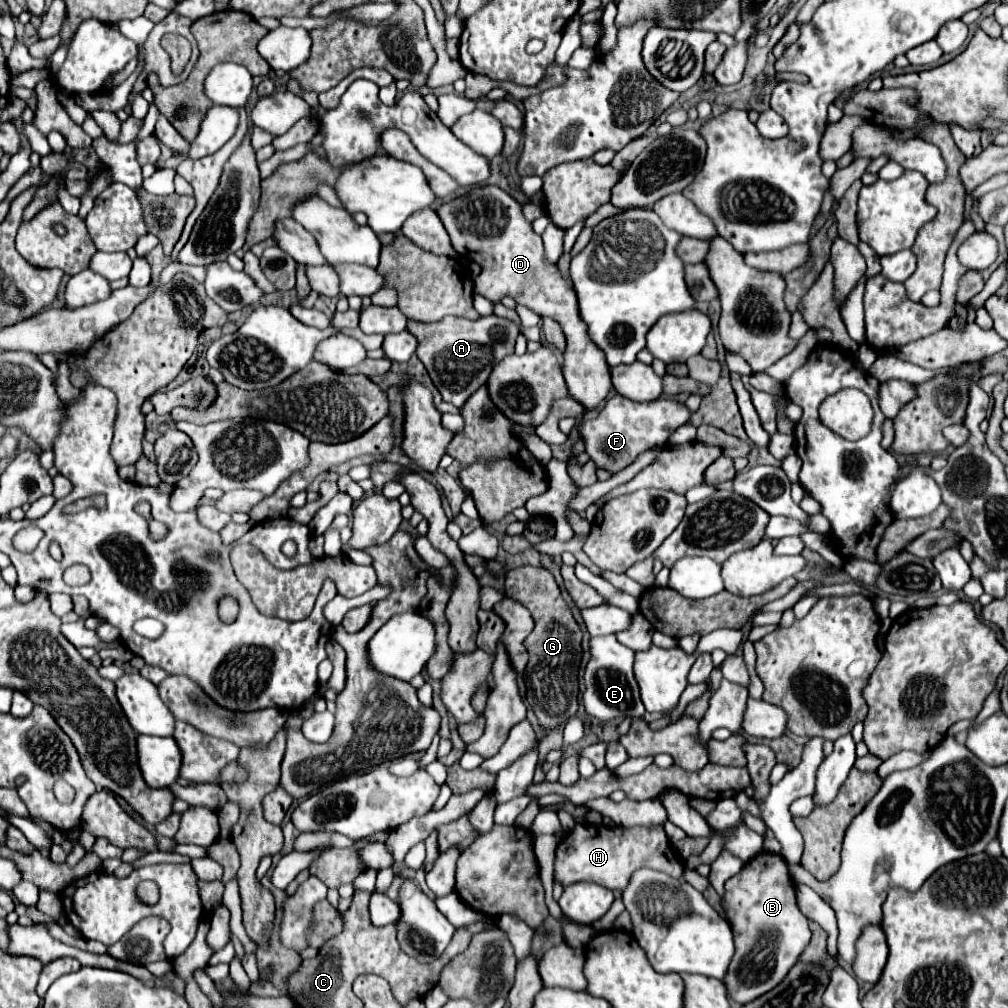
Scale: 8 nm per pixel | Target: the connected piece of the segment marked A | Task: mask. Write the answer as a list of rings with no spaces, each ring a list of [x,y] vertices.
[[[496,314],[482,316],[478,320],[446,316],[440,322],[424,324],[408,320],[406,330],[416,336],[418,348],[416,356],[426,366],[434,386],[440,390],[444,402],[454,406],[464,406],[464,402],[482,386],[490,376],[490,370],[508,354],[514,354],[514,340],[518,336],[518,326]]]

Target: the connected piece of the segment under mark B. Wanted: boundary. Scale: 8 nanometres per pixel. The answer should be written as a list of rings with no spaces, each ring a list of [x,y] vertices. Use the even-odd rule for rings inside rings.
[[[768,850],[756,854],[756,858],[746,862],[744,868],[724,884],[720,904],[732,926],[736,944],[728,974],[722,982],[730,1000],[748,1004],[776,988],[798,962],[800,952],[810,942],[808,918],[796,904],[796,888],[788,874],[786,860]]]

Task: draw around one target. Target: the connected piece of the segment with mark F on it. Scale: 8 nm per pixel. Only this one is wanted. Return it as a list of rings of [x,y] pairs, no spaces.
[[[616,394],[606,402],[606,406],[594,420],[588,420],[582,426],[586,452],[598,468],[606,468],[610,474],[616,474],[622,468],[630,466],[638,458],[638,454],[656,444],[664,444],[678,426],[690,420],[690,416],[692,412],[686,408],[686,404],[678,402],[676,398],[658,398],[642,404],[630,402],[628,398]]]

